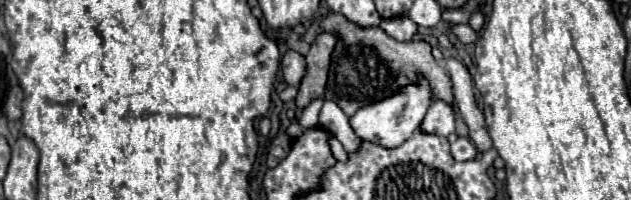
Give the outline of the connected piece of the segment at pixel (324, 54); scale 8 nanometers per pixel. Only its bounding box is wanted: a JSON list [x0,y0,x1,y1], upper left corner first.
[296,32,336,108]

